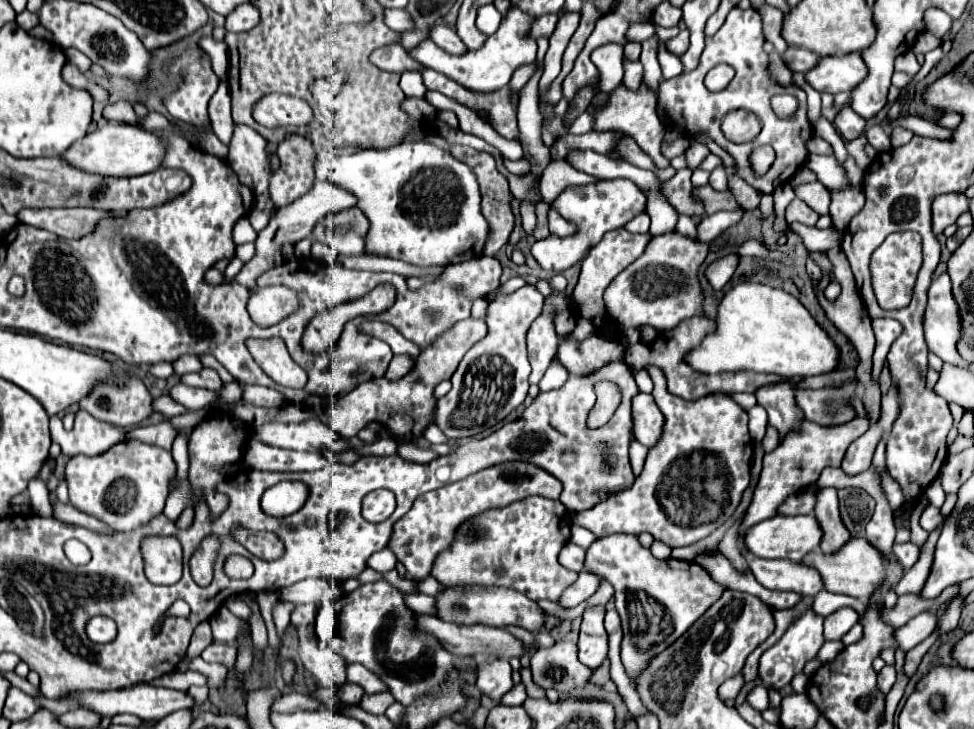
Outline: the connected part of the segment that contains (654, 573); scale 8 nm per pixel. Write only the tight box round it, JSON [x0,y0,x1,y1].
[584,534,724,684]

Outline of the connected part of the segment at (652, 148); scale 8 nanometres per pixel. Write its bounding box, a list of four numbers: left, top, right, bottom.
[596,84,670,170]

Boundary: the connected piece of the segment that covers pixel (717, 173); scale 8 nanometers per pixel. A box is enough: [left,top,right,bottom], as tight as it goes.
[708,166,728,192]

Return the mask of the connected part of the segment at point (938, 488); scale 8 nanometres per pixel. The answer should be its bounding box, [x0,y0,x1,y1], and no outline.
[926,478,946,508]

